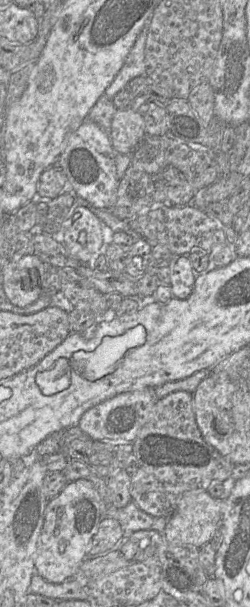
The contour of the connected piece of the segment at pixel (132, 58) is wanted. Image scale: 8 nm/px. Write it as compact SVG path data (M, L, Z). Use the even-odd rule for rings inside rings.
M148 25L138 35L134 45L128 53L124 64L112 83L105 90L105 96L112 99L132 79L142 76L146 72L145 67L145 44Z

